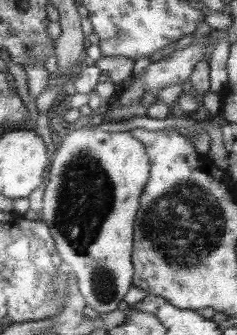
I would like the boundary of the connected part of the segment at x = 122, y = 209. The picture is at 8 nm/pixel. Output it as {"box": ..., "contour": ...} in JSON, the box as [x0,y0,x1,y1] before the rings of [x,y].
{"box":[42,124,151,314],"contour":[[[92,124],[68,133],[54,155],[46,177],[42,221],[51,228],[62,258],[76,272],[85,304],[99,314],[114,312],[134,286],[135,221],[142,194],[151,178],[150,155],[146,153],[146,145],[129,131],[101,131]]]}

